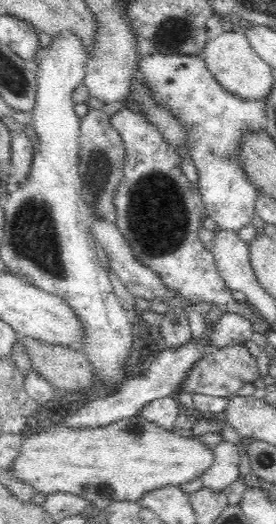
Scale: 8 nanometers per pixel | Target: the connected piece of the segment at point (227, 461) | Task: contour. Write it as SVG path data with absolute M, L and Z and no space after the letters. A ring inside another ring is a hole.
M220 442L214 448L214 463L201 475L200 481L212 491L224 491L238 479L239 461L236 445L232 442Z

